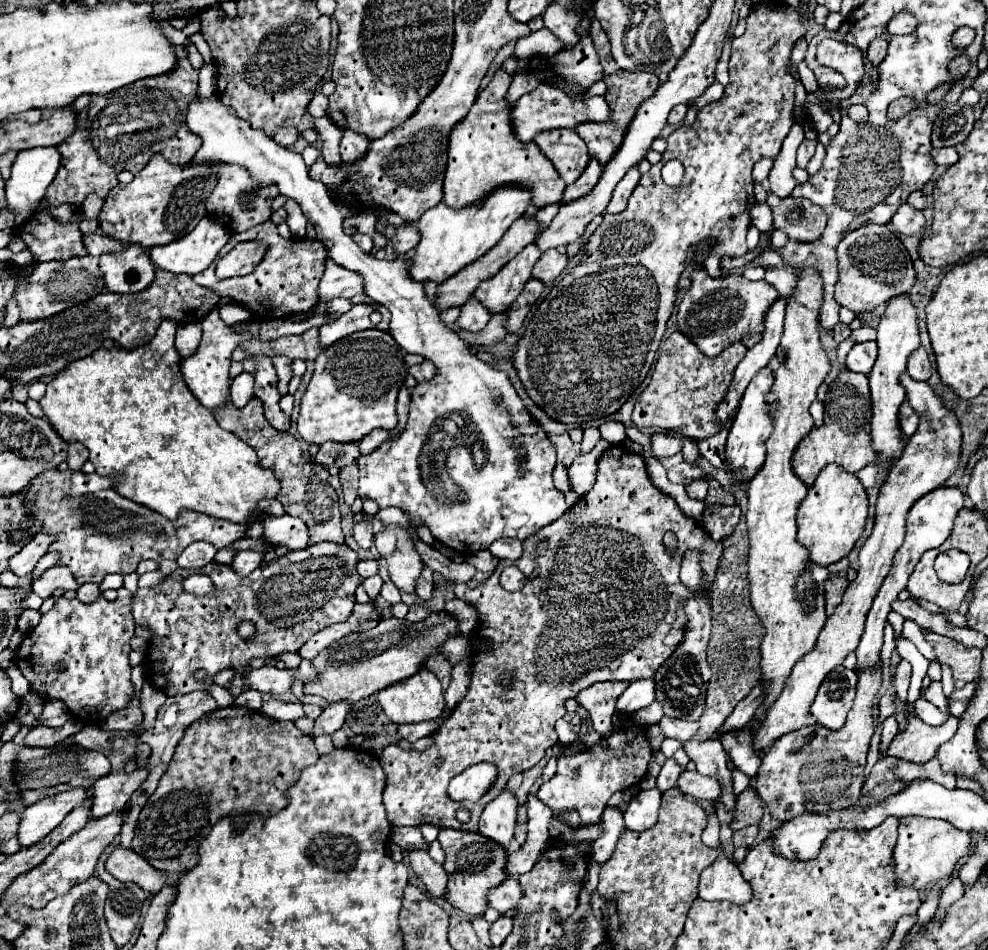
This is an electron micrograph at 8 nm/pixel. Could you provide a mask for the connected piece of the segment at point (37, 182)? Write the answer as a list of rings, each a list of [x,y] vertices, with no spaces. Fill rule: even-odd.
[[[54,146],[28,148],[18,152],[12,164],[12,176],[6,182],[6,200],[8,200],[8,210],[14,214],[14,226],[22,226],[22,222],[26,222],[38,210],[38,204],[44,198],[44,192],[48,184],[54,180],[58,168],[60,168],[60,152]]]

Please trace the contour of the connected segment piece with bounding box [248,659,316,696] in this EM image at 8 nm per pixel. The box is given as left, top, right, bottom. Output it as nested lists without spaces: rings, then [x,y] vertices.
[[[302,660],[298,668],[276,668],[276,666],[262,666],[248,672],[248,684],[250,688],[256,688],[260,692],[270,692],[274,696],[290,692],[290,688],[296,682],[312,682],[316,680],[316,668],[310,660]]]

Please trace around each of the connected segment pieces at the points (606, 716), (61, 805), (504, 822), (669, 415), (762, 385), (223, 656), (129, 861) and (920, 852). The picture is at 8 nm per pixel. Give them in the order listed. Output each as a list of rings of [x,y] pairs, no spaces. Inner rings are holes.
[[[600,682],[592,684],[586,690],[580,690],[576,700],[588,710],[592,716],[592,726],[598,734],[606,736],[612,730],[612,714],[614,714],[614,704],[616,698],[628,688],[626,682]]]
[[[74,788],[68,792],[60,792],[56,796],[44,798],[32,806],[28,806],[22,812],[22,820],[20,820],[20,830],[18,830],[18,840],[20,846],[32,846],[38,840],[42,840],[46,834],[50,834],[60,822],[62,818],[72,812],[76,806],[84,804],[84,802],[92,802],[92,798],[88,796],[86,788]]]
[[[504,788],[492,802],[486,804],[482,816],[480,816],[480,832],[486,838],[496,840],[504,848],[508,848],[512,836],[514,836],[514,826],[516,826],[516,808],[518,800],[514,792]]]
[[[672,332],[660,344],[660,356],[650,378],[648,388],[642,392],[634,406],[632,422],[642,430],[648,426],[670,428],[692,440],[704,440],[720,432],[720,424],[714,418],[716,404],[724,398],[732,380],[734,368],[744,358],[746,346],[736,342],[728,346],[718,358],[704,356],[684,334]]]
[[[768,366],[762,368],[752,378],[752,382],[748,384],[748,388],[746,388],[742,400],[740,400],[738,412],[732,420],[732,428],[728,432],[726,458],[732,466],[732,472],[736,474],[736,480],[742,482],[742,484],[746,484],[760,470],[760,466],[764,464],[764,458],[766,458],[766,444],[764,442],[774,428],[774,420],[772,420],[772,414],[770,414],[770,404],[766,402],[766,396],[772,390],[772,382],[774,382],[774,372]]]
[[[320,542],[314,546],[308,546],[304,550],[286,552],[284,556],[276,558],[270,564],[258,566],[252,574],[246,578],[236,576],[236,572],[230,566],[210,562],[204,568],[188,570],[188,568],[176,568],[166,580],[152,588],[138,588],[138,592],[132,598],[132,614],[136,624],[144,624],[152,630],[154,640],[148,646],[144,668],[146,678],[152,686],[166,692],[168,696],[184,696],[194,690],[208,690],[214,684],[214,676],[220,670],[226,668],[240,668],[246,666],[252,658],[266,658],[266,656],[278,656],[282,652],[298,652],[300,646],[316,634],[318,630],[336,624],[346,622],[348,614],[352,614],[352,606],[356,604],[354,592],[362,584],[360,574],[356,574],[356,562],[358,554],[348,548],[346,544],[334,544],[334,542]],[[192,572],[204,572],[214,580],[214,592],[208,596],[192,596],[186,594],[182,588],[182,578],[190,576]],[[242,620],[250,620],[256,624],[256,636],[250,640],[242,640],[236,634],[236,626]],[[204,668],[208,672],[206,682],[192,680],[192,672]]]
[[[122,846],[112,848],[104,868],[114,878],[124,882],[136,882],[142,890],[152,894],[156,894],[166,884],[166,878],[168,878],[168,874],[152,868],[134,850],[122,850]]]
[[[902,818],[898,826],[898,840],[894,846],[894,876],[896,888],[926,888],[942,878],[950,878],[958,860],[970,852],[972,838],[968,832],[954,828],[950,822],[936,818]]]

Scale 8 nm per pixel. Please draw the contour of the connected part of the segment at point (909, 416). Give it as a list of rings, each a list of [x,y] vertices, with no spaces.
[[[904,402],[900,406],[900,428],[904,432],[904,436],[912,436],[916,432],[920,424],[920,416],[916,414],[916,410],[912,410],[912,406],[908,402]]]

